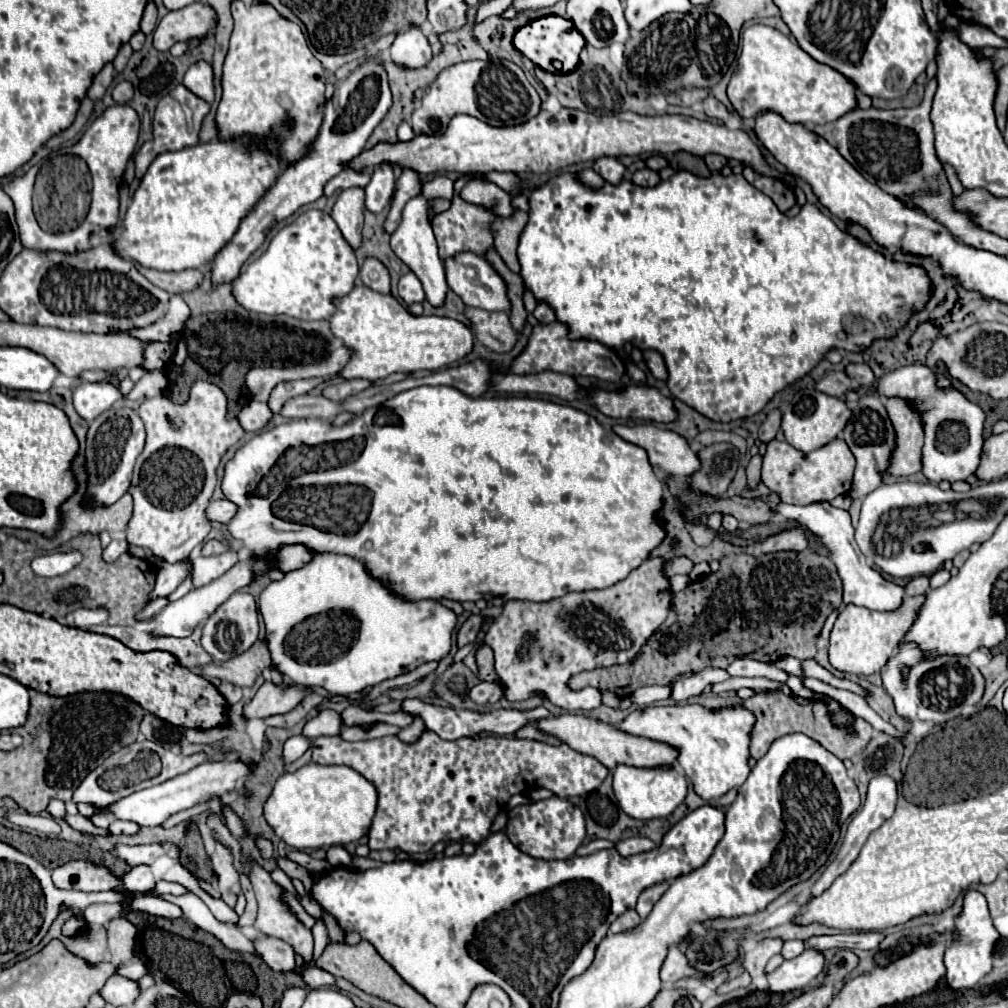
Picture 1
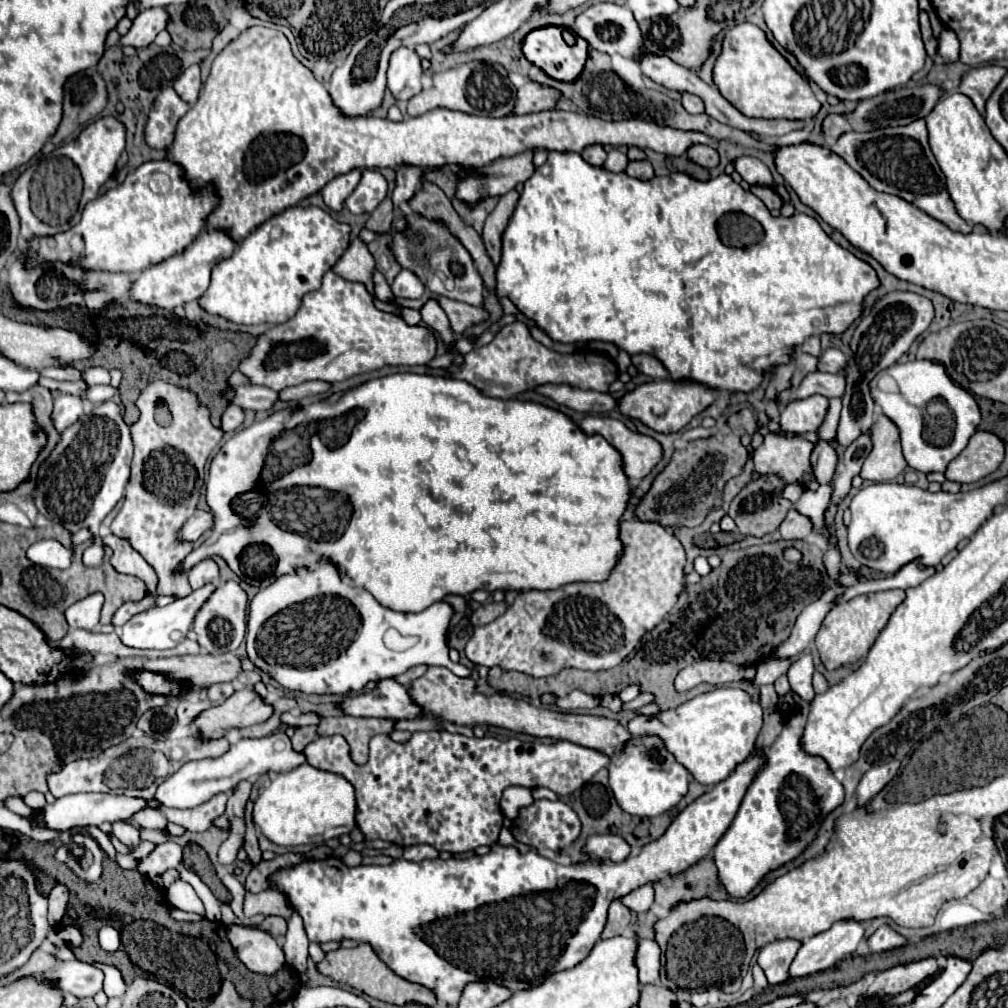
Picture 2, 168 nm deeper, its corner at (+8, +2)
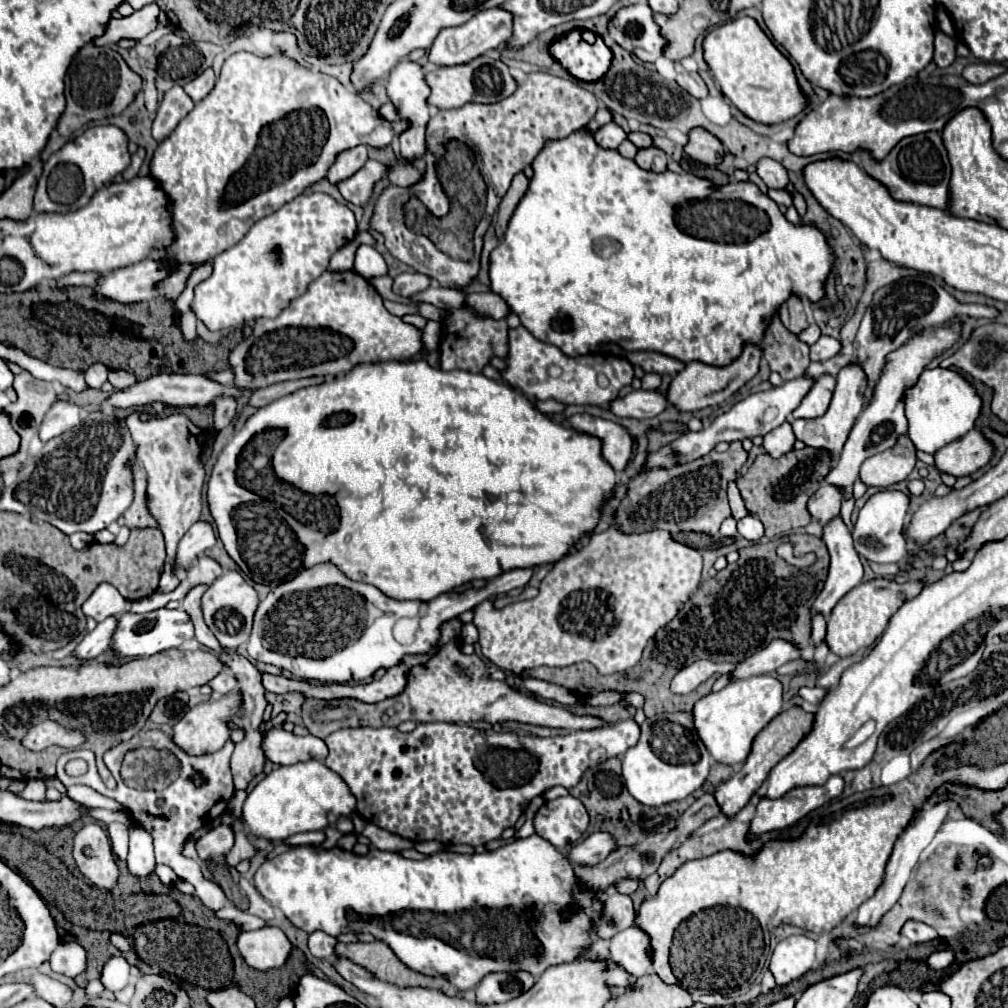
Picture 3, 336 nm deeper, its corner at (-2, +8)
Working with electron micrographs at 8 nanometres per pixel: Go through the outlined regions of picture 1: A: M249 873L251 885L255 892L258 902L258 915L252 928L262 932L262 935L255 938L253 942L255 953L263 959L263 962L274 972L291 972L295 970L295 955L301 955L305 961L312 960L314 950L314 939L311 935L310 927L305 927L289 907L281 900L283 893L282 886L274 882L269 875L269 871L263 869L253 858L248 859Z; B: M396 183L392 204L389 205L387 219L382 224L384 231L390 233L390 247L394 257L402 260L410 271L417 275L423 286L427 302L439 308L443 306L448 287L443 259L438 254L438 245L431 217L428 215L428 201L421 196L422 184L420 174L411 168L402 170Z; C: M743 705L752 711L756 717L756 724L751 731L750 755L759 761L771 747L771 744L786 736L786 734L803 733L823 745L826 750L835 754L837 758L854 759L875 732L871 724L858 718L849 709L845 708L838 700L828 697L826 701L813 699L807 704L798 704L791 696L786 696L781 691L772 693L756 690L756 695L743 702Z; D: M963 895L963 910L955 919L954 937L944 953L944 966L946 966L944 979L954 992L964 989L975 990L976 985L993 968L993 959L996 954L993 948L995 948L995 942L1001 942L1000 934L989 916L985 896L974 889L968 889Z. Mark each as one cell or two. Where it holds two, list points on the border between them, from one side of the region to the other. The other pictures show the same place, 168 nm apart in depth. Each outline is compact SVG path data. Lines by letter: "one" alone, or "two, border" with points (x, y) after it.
A: two, border (262, 934), (279, 937), (296, 953)
B: two, border (420, 195), (415, 195), (403, 206), (400, 219), (391, 233)
C: two, border (826, 701), (830, 721), (836, 727), (840, 727), (852, 734), (853, 720), (856, 717)
D: one

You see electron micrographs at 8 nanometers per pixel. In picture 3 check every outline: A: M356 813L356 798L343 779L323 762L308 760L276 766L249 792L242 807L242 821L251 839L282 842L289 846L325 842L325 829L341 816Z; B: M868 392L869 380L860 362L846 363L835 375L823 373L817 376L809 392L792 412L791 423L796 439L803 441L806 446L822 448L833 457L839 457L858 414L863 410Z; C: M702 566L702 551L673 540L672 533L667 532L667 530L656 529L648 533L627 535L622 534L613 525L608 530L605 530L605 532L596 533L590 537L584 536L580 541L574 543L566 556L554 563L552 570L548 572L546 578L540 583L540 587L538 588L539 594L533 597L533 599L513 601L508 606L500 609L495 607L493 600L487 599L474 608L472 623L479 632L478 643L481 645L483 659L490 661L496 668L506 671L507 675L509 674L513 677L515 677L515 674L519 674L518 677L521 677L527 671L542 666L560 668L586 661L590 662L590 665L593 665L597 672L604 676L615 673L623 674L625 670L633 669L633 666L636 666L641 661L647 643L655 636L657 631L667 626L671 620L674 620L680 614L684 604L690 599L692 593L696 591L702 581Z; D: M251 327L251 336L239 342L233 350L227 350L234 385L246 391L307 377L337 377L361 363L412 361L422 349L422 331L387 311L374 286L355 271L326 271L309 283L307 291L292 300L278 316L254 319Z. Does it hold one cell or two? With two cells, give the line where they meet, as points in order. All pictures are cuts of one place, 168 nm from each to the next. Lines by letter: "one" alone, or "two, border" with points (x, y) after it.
A: two, border (323, 830), (294, 833), (281, 841)
B: two, border (835, 375), (835, 384), (826, 410), (817, 417), (791, 419)
C: one
D: one

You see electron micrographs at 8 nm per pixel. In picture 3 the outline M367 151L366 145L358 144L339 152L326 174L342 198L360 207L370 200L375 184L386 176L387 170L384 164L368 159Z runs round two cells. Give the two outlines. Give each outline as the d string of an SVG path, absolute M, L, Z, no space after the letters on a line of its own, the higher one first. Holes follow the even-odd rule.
M358 144L357 146L349 147L348 150L339 152L333 159L329 170L327 170L327 180L336 185L342 179L349 178L350 175L355 174L367 162L367 151L366 145Z
M367 159L362 168L349 178L337 182L336 186L347 202L363 207L370 200L375 184L386 176L386 170L384 164Z

